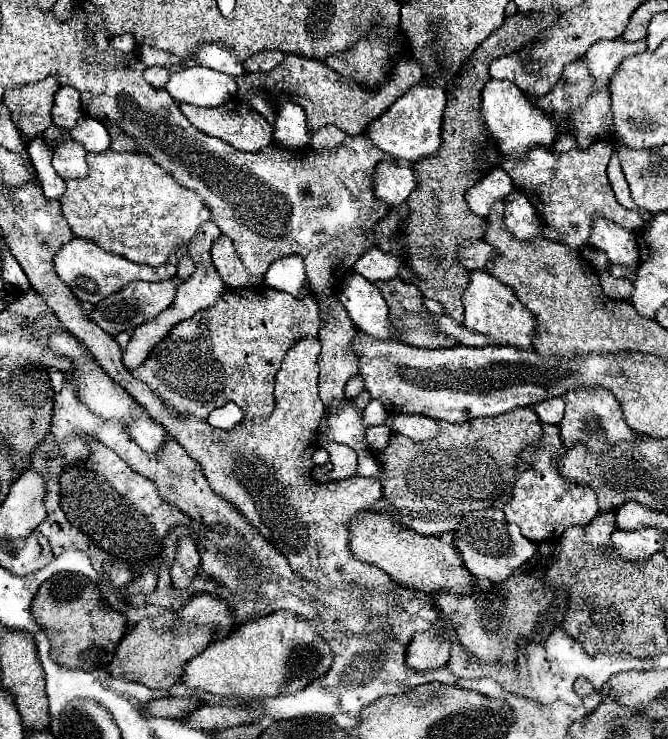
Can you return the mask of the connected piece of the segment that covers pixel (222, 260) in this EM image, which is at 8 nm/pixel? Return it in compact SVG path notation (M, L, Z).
M219 236L213 242L211 258L213 258L213 264L215 264L217 272L221 274L223 282L229 284L229 288L251 286L251 276L245 270L245 266L241 264L241 260L237 258L233 242L227 236Z

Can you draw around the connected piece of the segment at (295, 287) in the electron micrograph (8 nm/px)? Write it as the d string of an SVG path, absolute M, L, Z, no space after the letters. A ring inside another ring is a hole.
M287 256L273 262L265 274L271 288L305 298L305 266L301 256Z

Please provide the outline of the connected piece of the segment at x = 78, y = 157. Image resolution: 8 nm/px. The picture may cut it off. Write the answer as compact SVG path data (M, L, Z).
M67 140L67 142L59 144L53 152L53 168L57 170L57 174L63 180L83 178L87 174L85 154L87 154L87 150L79 142Z

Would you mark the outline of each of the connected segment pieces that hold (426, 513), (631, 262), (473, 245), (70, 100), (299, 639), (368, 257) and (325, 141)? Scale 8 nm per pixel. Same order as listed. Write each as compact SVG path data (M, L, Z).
M515 408L511 412L503 412L501 416L467 420L463 424L451 424L443 420L437 424L441 424L441 436L437 440L427 440L425 444L417 444L407 436L401 436L399 432L391 432L387 448L383 452L377 452L377 462L381 466L381 482L373 478L353 476L347 480L331 481L321 486L343 486L345 492L355 494L355 502L359 502L363 496L363 512L371 510L383 496L383 512L393 516L395 522L401 522L405 524L405 528L411 528L419 534L457 532L465 516L473 516L473 512L481 512L483 508L495 506L495 500L503 496L505 490L513 484L513 470L519 452L527 444L537 444L541 438L541 424L531 408Z
M597 216L593 220L593 232L587 242L599 250L605 250L611 264L637 270L639 254L637 254L635 232L627 232L625 228L613 224L611 220Z
M471 240L462 243L458 251L460 263L469 270L482 270L491 260L493 248L483 240Z
M63 86L63 88L55 94L53 122L55 122L57 126L61 126L61 128L71 130L81 116L83 116L83 110L81 110L79 92L77 92L75 88Z
M277 610L241 624L227 638L211 642L207 650L189 660L185 684L213 694L237 694L247 700L263 700L277 694L295 694L319 676L325 676L331 664L331 646L317 632L315 624L293 612Z
M379 248L369 250L367 254L363 254L355 266L353 266L361 276L365 276L369 282L379 282L379 280L391 280L397 278L397 270L399 270L399 262L393 254L389 252L381 252Z
M325 126L325 128L317 128L317 132L309 132L310 146L315 150L321 148L334 148L339 146L345 140L345 132L336 126Z

